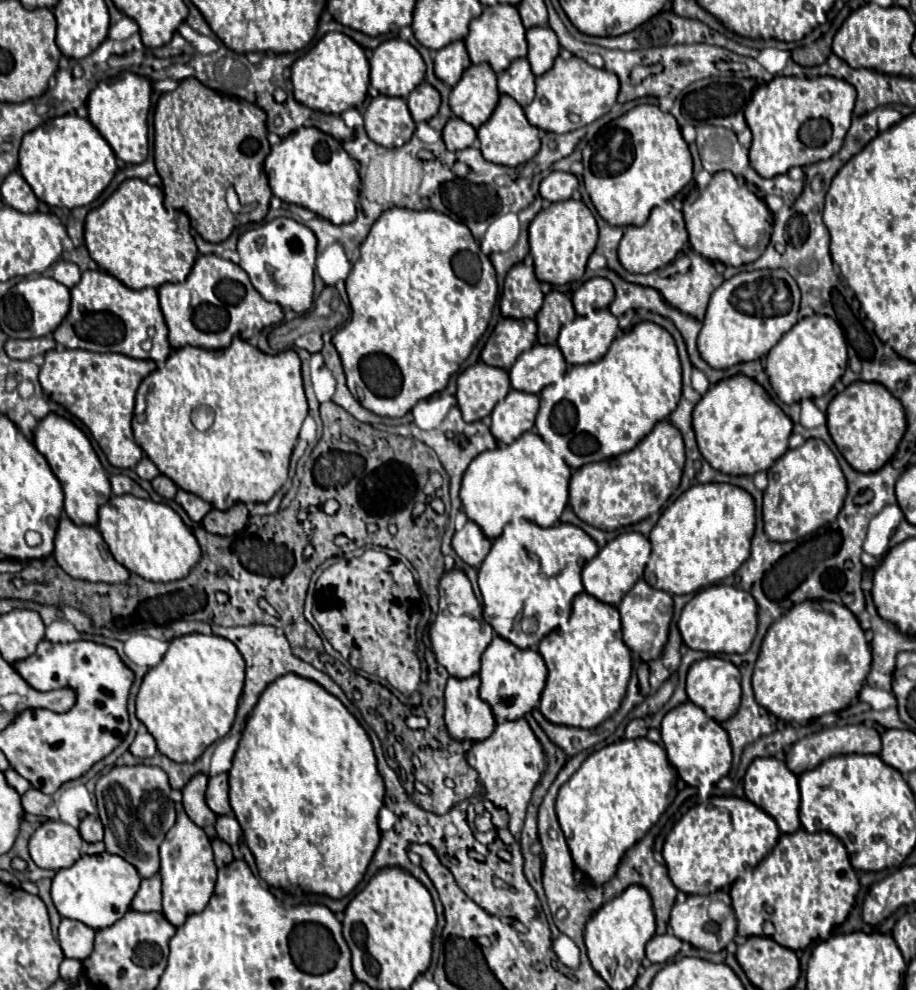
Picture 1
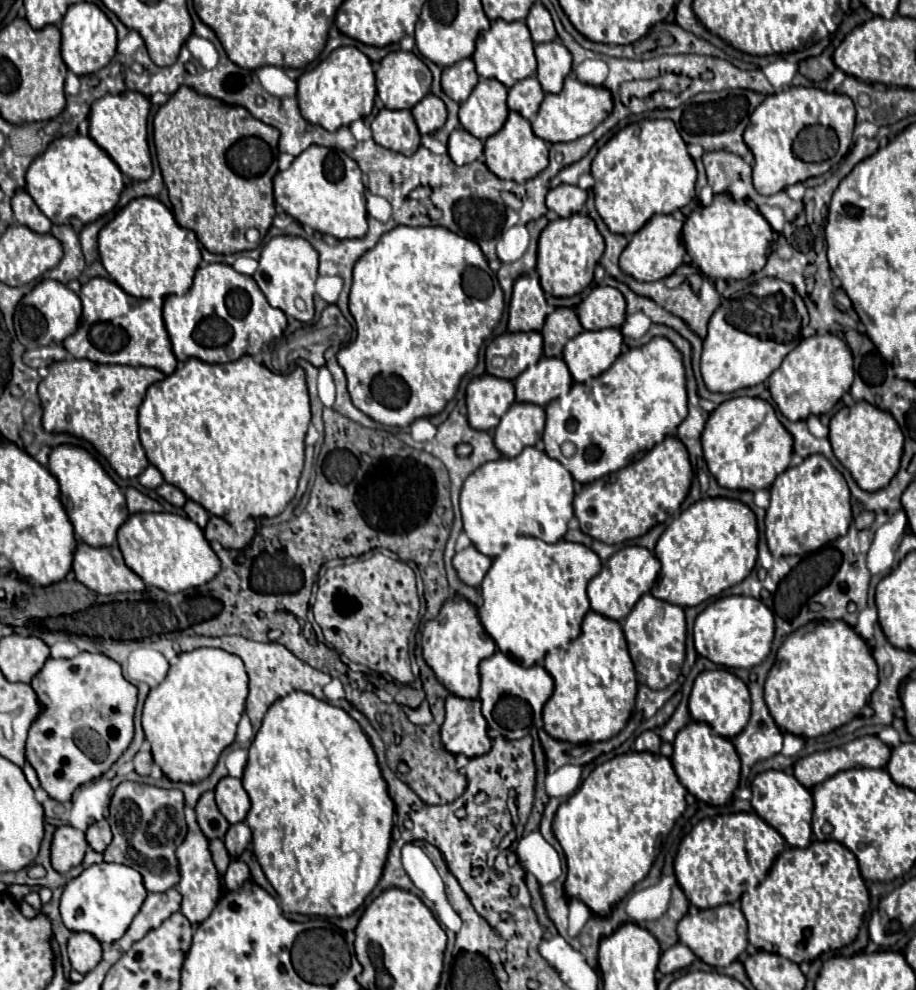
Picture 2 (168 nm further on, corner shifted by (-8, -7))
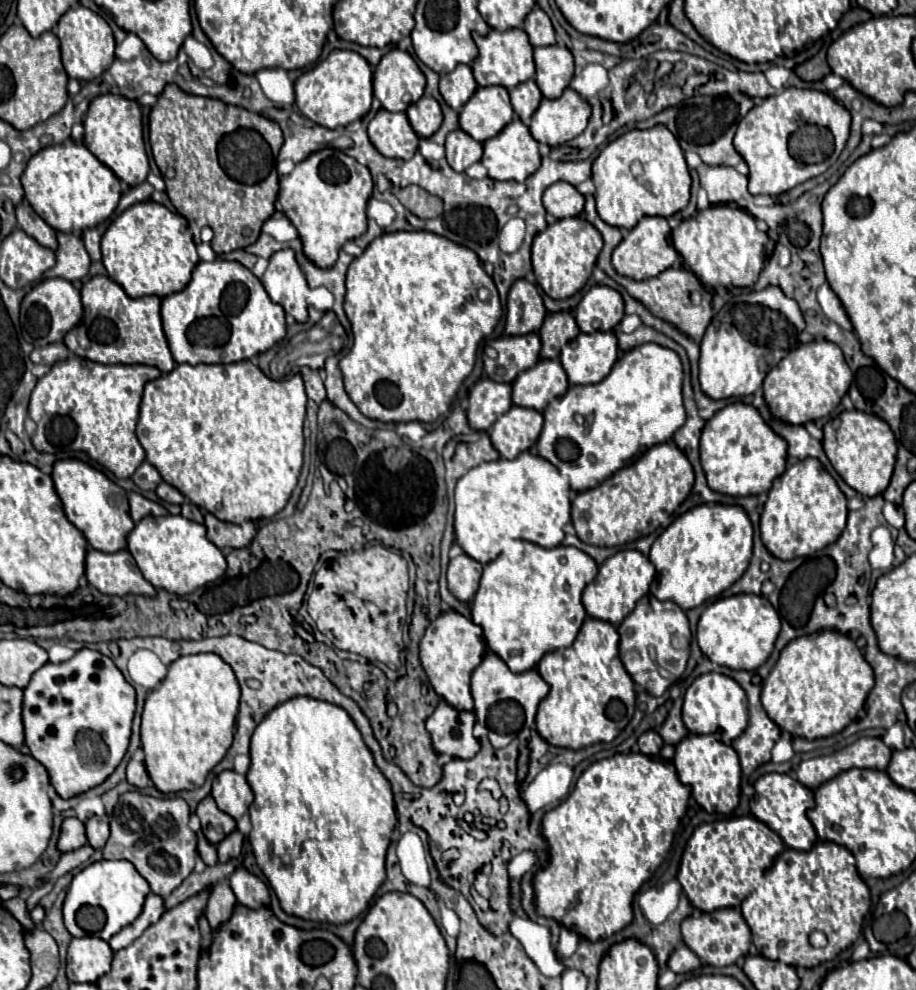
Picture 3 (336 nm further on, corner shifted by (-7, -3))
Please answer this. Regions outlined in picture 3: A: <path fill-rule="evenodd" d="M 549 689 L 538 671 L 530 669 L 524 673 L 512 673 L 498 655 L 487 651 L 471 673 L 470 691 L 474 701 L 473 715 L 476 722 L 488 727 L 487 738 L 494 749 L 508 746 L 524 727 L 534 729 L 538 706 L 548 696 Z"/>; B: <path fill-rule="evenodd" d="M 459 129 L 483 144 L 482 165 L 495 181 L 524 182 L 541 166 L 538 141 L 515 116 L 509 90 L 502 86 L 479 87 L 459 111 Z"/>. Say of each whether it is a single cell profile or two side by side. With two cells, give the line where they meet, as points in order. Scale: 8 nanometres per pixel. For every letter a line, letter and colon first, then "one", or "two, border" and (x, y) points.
A: one
B: two, border (516, 117), (499, 131), (482, 143)

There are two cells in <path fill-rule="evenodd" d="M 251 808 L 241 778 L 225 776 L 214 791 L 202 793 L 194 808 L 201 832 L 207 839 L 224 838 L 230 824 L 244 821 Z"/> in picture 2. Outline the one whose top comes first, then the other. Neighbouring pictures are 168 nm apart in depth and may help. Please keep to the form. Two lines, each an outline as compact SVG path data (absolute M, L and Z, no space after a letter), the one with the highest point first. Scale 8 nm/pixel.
M223 777L214 790L214 797L219 812L223 814L229 824L239 823L246 819L251 802L241 778Z
M214 791L202 793L197 800L194 811L197 814L198 826L207 839L224 838L230 824L217 808Z

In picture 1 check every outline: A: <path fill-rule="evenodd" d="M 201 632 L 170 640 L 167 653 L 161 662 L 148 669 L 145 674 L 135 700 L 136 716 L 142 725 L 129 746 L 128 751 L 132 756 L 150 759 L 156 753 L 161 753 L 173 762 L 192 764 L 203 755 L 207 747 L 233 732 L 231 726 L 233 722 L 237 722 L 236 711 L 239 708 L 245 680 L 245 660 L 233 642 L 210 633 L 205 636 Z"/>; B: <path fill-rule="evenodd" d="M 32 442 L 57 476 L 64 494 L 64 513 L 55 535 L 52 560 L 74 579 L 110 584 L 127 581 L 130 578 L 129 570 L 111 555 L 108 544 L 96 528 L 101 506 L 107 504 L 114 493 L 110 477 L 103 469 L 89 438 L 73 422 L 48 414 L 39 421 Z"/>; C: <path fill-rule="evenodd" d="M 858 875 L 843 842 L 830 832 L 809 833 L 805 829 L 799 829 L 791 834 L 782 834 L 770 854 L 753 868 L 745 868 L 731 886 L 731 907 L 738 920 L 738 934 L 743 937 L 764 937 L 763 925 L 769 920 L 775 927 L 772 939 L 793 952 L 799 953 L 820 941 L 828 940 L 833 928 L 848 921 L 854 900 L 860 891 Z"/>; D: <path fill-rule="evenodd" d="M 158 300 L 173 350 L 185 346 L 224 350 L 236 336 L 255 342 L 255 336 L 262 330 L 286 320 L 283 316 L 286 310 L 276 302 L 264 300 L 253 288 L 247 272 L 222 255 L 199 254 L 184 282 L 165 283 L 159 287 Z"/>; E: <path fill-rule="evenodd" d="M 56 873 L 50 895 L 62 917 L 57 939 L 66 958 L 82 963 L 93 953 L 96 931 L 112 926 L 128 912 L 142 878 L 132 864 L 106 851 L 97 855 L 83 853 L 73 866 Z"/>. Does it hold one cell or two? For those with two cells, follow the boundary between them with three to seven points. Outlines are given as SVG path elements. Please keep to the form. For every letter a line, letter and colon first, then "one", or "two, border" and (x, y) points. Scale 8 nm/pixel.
A: two, border (143, 724), (143, 727), (153, 738), (158, 752)
B: two, border (63, 514), (79, 525), (95, 527)
C: one
D: one
E: two, border (62, 918), (68, 917), (82, 921), (95, 931)

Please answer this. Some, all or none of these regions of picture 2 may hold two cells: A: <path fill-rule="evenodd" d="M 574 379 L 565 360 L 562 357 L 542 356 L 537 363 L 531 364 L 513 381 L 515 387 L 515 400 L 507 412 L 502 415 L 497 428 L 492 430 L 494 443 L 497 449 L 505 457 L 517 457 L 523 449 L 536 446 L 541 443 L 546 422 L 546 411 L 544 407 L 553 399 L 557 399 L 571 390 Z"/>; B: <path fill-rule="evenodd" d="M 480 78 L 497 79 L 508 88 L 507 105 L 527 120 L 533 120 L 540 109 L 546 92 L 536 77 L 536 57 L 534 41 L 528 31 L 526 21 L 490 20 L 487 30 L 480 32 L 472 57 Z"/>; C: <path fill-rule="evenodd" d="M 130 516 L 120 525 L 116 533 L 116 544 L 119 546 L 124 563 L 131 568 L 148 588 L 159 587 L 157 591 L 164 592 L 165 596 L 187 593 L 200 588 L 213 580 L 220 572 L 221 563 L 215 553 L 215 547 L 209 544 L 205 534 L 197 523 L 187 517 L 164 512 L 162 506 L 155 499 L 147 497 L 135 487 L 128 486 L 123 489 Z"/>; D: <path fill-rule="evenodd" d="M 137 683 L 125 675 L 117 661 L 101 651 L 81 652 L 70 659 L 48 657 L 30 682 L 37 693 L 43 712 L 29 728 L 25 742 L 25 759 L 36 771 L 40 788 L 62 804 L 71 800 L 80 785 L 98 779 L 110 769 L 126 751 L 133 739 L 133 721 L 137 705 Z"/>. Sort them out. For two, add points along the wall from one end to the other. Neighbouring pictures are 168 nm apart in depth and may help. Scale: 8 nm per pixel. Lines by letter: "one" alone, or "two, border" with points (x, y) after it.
A: two, border (516, 402), (533, 402), (543, 407)
B: two, border (535, 76), (526, 76), (508, 88)
C: two, border (163, 512), (141, 511), (130, 514)
D: one

